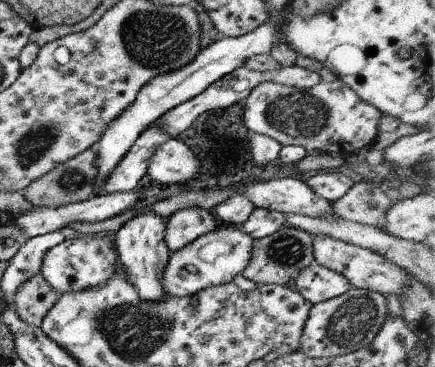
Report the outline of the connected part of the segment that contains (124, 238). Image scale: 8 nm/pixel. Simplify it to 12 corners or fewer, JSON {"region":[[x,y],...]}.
{"region":[[144,208],[112,234],[141,301],[166,297],[164,219]]}

